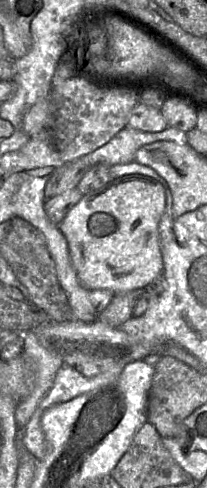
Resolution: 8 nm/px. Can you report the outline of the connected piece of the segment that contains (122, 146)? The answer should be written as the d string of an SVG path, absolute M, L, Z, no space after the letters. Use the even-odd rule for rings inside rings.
M126 126L108 143L71 163L86 163L88 168L97 164L112 166L131 163L140 147L157 141L185 145L187 137L185 132L172 127L166 127L160 132L144 132Z

